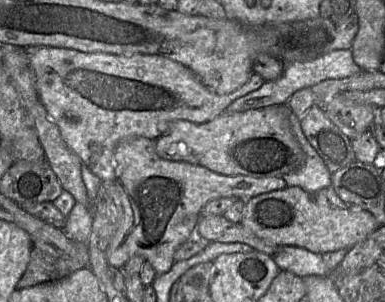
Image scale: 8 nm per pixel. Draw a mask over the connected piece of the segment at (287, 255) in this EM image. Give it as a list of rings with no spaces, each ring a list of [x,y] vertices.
[[[279,247],[272,258],[280,270],[290,271],[302,278],[310,275],[326,276],[329,274],[321,254],[301,247]]]

